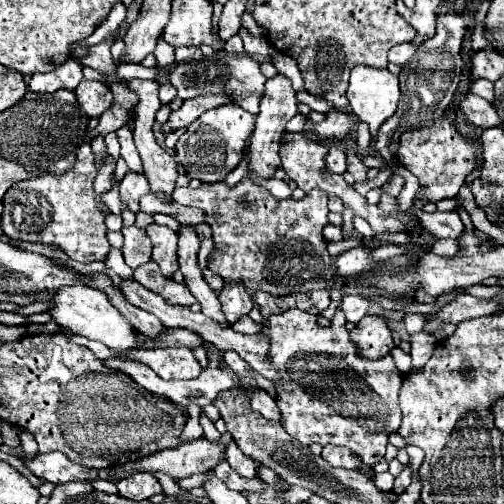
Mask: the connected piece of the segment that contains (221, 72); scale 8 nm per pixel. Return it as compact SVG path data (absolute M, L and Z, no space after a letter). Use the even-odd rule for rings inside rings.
M247 54L239 56L213 56L213 58L203 58L197 62L187 62L187 64L177 64L169 70L169 82L177 88L177 96L181 100L195 98L199 94L213 94L213 92L225 92L237 102L243 110L251 114L259 113L259 102L263 94L263 84L265 76L259 70L259 62Z

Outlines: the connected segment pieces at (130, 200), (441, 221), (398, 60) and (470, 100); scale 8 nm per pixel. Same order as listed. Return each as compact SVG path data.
M127 172L125 178L121 180L119 194L121 202L125 202L131 212L139 212L139 198L149 194L147 176L143 172Z
M411 208L413 214L417 216L419 224L423 230L433 234L435 238L459 238L463 232L463 222L455 212L425 212L425 210L415 210Z
M413 42L399 44L399 46L389 50L389 62L397 64L397 66L405 66L409 62L409 58L415 54L415 50L417 50L417 46Z
M471 92L465 94L463 102L459 104L459 112L473 124L473 126L479 126L483 130L487 128L493 128L493 126L499 126L501 120L493 108L493 104L485 98L479 98Z

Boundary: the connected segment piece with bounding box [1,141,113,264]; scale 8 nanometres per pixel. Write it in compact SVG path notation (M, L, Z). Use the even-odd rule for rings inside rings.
M84 141L77 149L75 166L67 174L63 176L43 174L31 180L17 182L15 186L9 188L9 192L3 198L5 204L5 210L1 214L3 234L13 240L59 244L67 252L67 256L75 262L83 262L83 264L97 262L97 260L103 262L111 250L111 244L107 240L105 216L97 210L93 180L99 168L111 162L113 156L107 154L103 164L99 164L91 144Z

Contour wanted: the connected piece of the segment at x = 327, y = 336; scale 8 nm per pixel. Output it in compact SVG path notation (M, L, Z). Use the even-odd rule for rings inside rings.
M297 308L285 310L283 316L269 316L265 324L261 324L259 336L267 334L271 338L271 362L275 362L275 368L279 370L279 382L273 382L279 390L277 394L277 406L281 410L281 426L301 444L311 446L313 442L327 446L327 444L339 444L353 450L365 466L373 466L385 456L387 446L387 434L399 430L401 424L401 410L399 410L399 388L403 382L401 372L397 370L391 354L369 360L363 358L345 328L345 316L341 310L335 312L329 326L319 326L317 318L301 312Z

